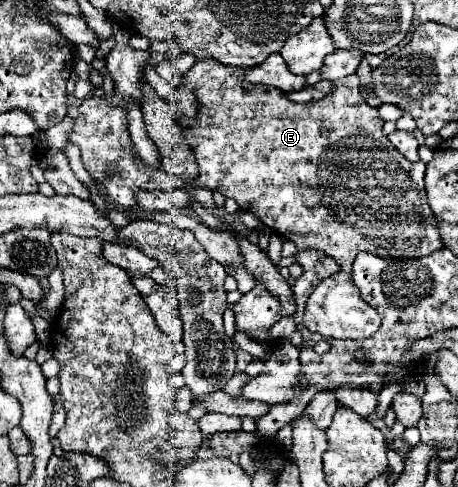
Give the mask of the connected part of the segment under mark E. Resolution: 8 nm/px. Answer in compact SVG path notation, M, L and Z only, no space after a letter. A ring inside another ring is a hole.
M206 59L206 61L196 61L196 65L184 73L184 81L182 85L174 91L178 97L176 109L180 113L178 119L178 127L182 131L184 141L190 145L192 153L196 155L196 163L200 167L198 177L193 180L193 187L204 187L210 191L220 191L226 197L232 197L242 211L250 211L254 213L266 227L274 229L280 237L290 239L296 243L298 249L318 249L324 251L326 255L334 257L336 263L342 265L352 265L354 257L360 251L368 251L380 257L394 257L394 259L402 259L402 257L426 257L438 249L442 249L442 241L436 229L436 217L426 201L426 191L424 191L424 169L426 165L422 161L418 163L410 163L406 161L406 157L402 157L394 145L388 141L388 137L382 133L382 125L384 121L378 117L378 111L374 107L370 107L362 93L360 93L360 81L356 77L356 73L352 73L350 77L344 77L342 81L334 81L334 89L332 95L324 97L322 101L314 101L314 103L294 103L288 99L286 93L268 87L268 85L252 85L244 79L244 75L250 69L234 69L230 65L222 65L220 61L214 59Z

